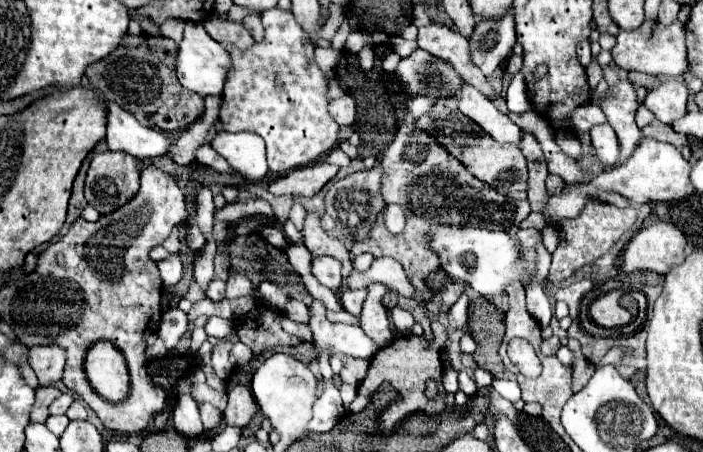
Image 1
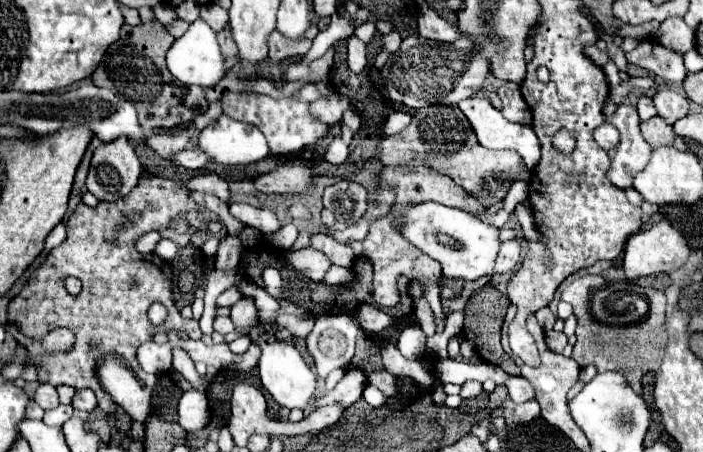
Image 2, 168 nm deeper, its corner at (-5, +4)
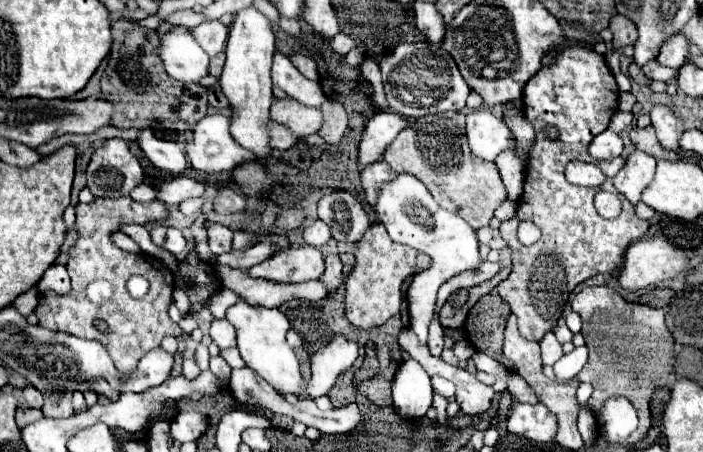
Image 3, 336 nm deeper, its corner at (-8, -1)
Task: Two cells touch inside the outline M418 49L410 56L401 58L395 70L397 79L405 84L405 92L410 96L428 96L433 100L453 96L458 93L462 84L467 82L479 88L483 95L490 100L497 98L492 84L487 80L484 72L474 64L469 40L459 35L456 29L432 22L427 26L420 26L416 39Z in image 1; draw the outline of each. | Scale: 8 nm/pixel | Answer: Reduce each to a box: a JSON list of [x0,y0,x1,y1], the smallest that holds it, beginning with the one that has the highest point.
[[416,22,497,100],[395,48,465,100]]

